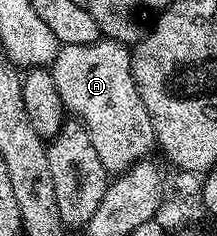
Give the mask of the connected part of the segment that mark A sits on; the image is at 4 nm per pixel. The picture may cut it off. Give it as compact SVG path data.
M99 39L83 45L64 45L59 48L52 62L52 72L56 79L56 91L60 91L60 99L67 110L70 109L75 118L85 125L92 139L92 147L96 147L96 155L100 155L100 163L104 163L107 174L117 175L129 169L137 161L143 160L151 148L155 148L154 128L148 115L148 107L144 107L144 99L140 99L140 91L134 82L130 70L131 50L120 41Z

